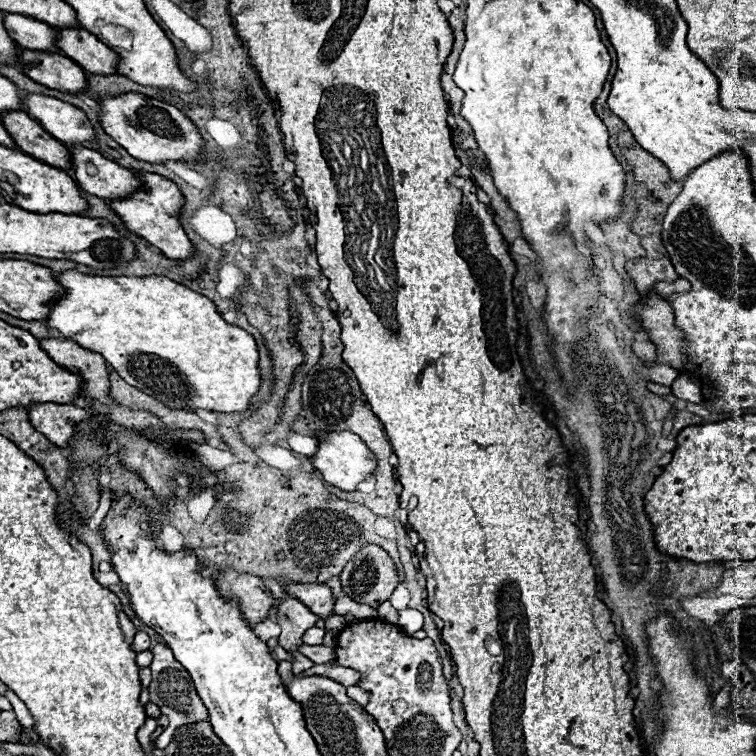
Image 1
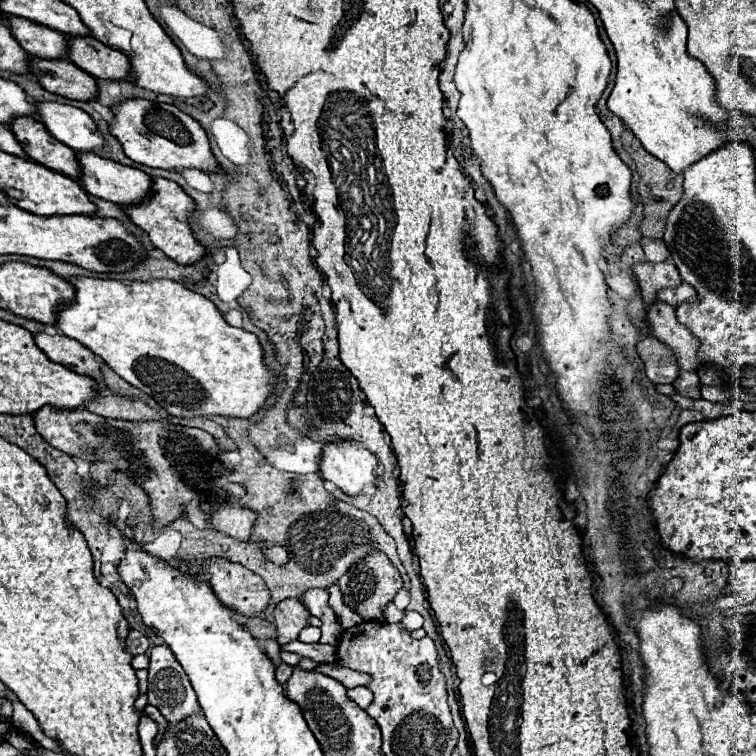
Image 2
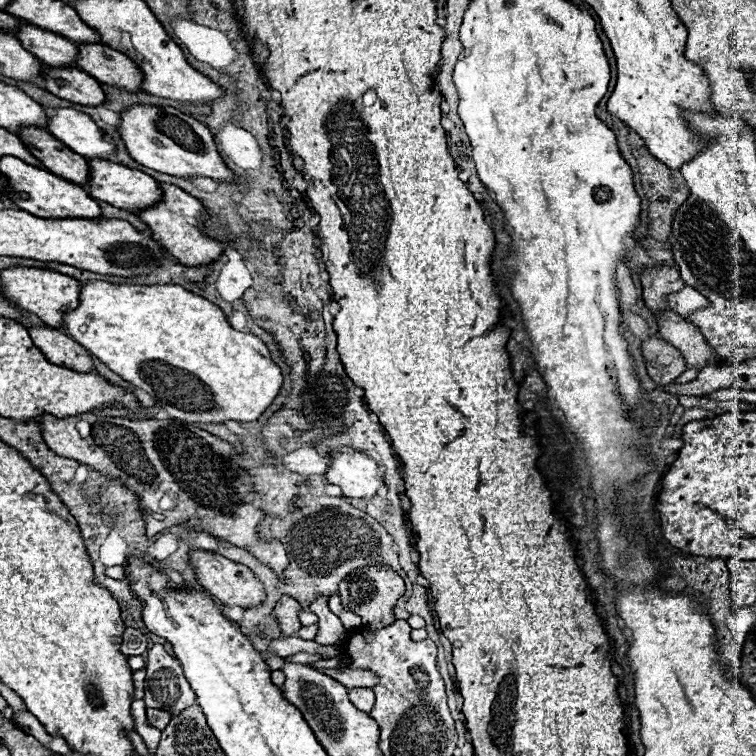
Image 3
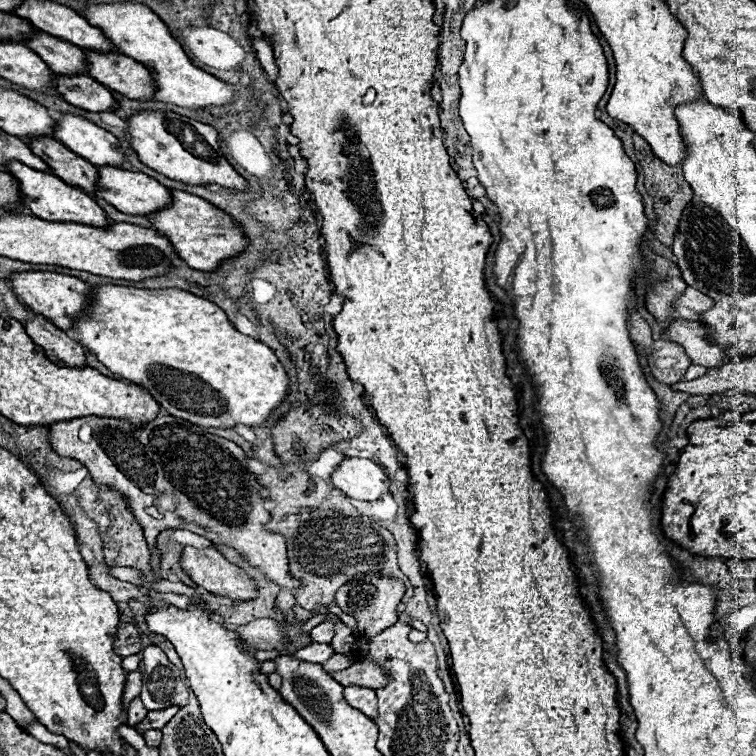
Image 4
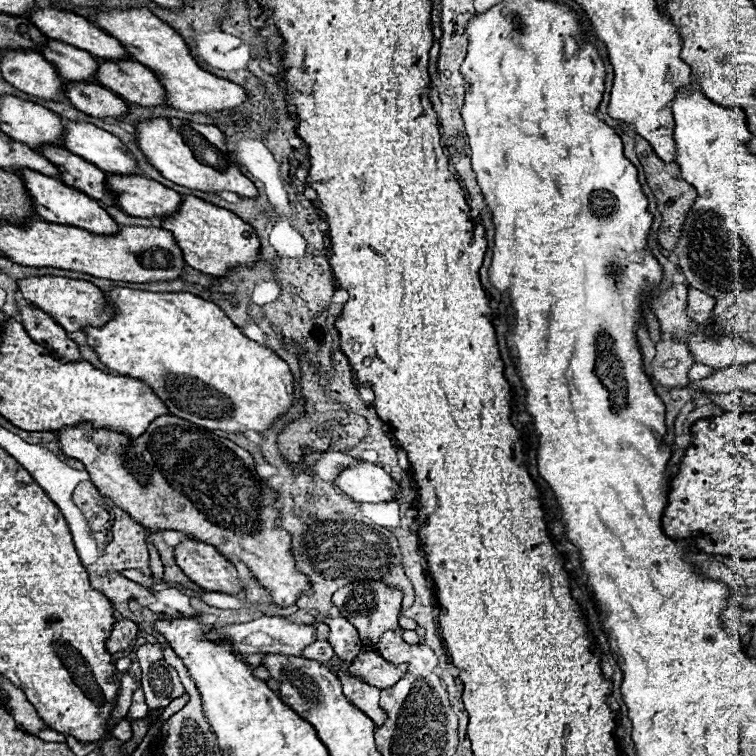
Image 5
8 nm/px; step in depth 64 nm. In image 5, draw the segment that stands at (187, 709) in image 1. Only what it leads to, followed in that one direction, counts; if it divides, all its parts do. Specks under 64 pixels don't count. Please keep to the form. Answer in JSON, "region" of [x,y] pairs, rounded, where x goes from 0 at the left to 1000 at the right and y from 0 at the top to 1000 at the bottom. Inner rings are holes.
{"region":[[[188,852],[180,857],[188,886],[188,910],[198,937],[220,937],[230,923],[243,918],[243,907],[233,886],[217,873],[212,852]]]}

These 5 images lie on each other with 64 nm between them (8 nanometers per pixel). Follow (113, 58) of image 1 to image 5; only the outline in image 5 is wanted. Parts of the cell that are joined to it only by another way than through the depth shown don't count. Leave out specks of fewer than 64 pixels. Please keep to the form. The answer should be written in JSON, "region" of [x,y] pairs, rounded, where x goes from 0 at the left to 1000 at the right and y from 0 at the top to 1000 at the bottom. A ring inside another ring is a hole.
{"region":[[[130,79],[130,106],[143,119],[159,124],[172,138],[185,140],[222,140],[217,138],[217,116],[204,95],[196,95],[177,79]]]}

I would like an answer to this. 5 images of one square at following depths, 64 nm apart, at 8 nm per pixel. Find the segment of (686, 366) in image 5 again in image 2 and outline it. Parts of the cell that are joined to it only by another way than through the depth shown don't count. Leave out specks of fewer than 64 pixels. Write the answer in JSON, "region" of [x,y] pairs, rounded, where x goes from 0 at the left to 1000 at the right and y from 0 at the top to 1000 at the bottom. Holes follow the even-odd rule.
{"region":[[[857,444],[849,452],[844,452],[841,463],[854,481],[854,497],[865,508],[889,508],[897,500],[899,484],[889,463],[878,452]]]}

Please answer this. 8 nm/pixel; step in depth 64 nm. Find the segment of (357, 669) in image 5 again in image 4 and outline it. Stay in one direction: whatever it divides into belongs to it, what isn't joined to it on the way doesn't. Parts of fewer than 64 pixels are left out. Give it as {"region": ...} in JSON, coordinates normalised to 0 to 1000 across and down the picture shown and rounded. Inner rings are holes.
{"region":[[[484,870],[479,876],[468,876],[458,886],[444,889],[444,899],[452,907],[474,905],[474,907],[484,907],[484,910],[505,910],[508,905],[513,905],[516,892],[511,892],[511,886],[503,884],[495,873]]]}

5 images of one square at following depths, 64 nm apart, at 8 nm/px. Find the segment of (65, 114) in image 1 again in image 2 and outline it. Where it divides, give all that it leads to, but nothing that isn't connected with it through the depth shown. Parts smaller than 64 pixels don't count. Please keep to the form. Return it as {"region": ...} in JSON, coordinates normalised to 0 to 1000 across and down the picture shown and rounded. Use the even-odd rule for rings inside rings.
{"region":[[[48,135],[48,138],[53,161],[85,193],[93,193],[101,201],[127,201],[140,193],[124,159],[111,146],[74,135]]]}

